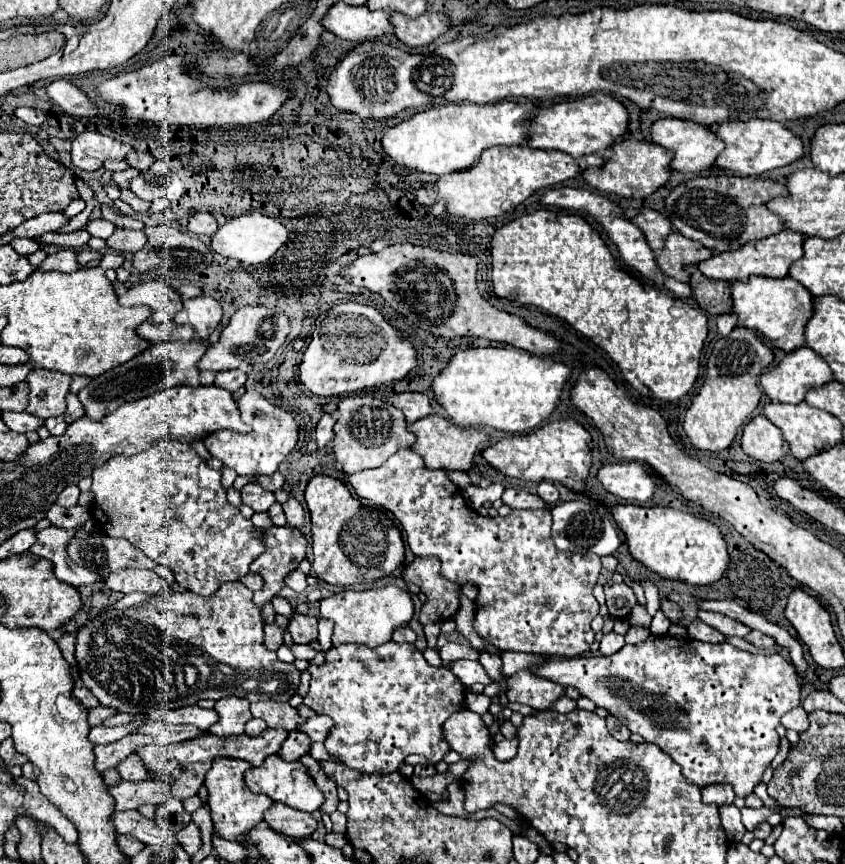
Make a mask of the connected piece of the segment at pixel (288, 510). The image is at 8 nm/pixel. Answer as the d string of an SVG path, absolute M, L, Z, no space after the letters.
M289 498L285 504L283 504L283 510L285 510L285 516L287 516L287 524L293 526L293 528L299 528L305 520L305 512L301 508L301 504L295 500L295 498Z

